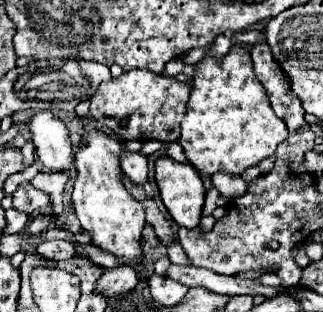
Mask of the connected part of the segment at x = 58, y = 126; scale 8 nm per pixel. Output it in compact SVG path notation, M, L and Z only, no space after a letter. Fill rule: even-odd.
M50 111L36 113L29 122L31 141L40 163L52 171L70 171L72 145L66 125Z

